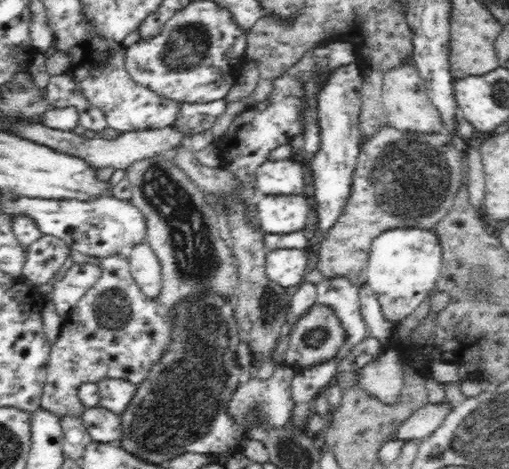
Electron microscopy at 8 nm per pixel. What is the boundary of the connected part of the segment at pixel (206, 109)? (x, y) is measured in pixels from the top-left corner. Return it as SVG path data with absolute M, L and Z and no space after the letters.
M226 99L210 103L183 103L174 122L175 128L188 138L212 130L212 125L225 113L226 107Z

